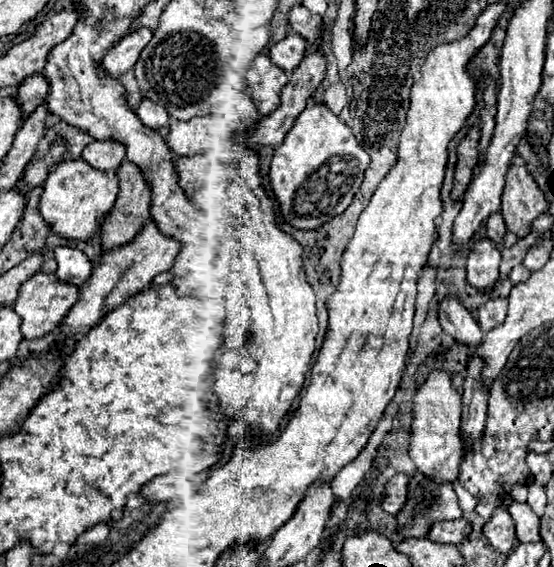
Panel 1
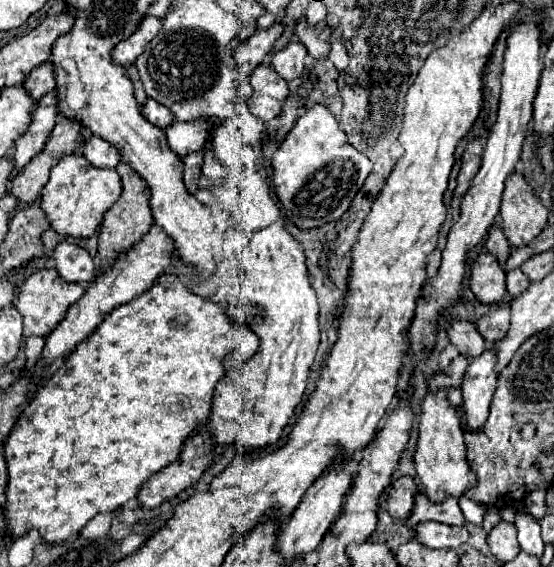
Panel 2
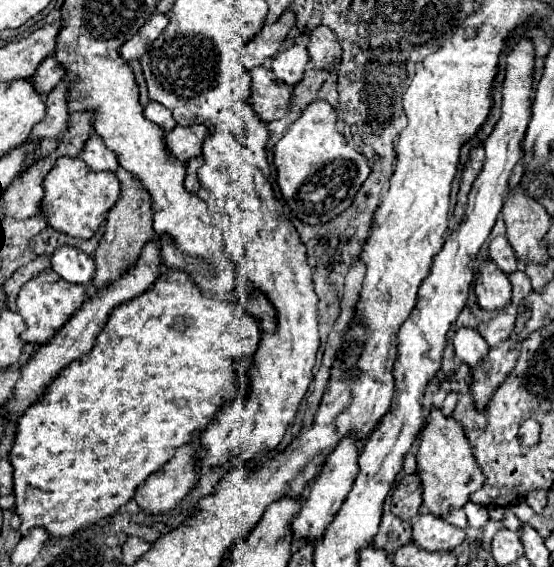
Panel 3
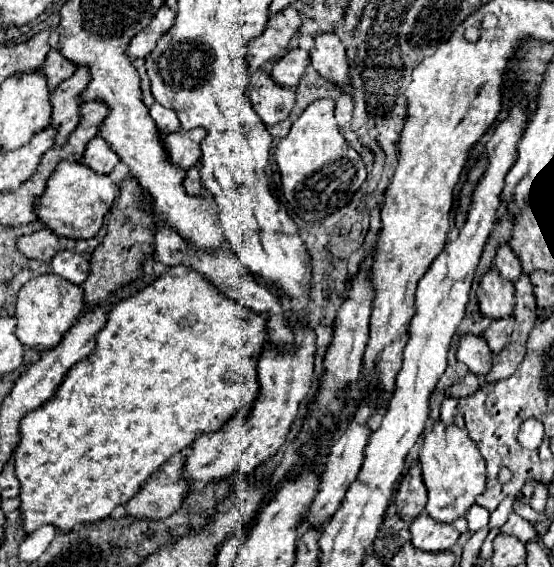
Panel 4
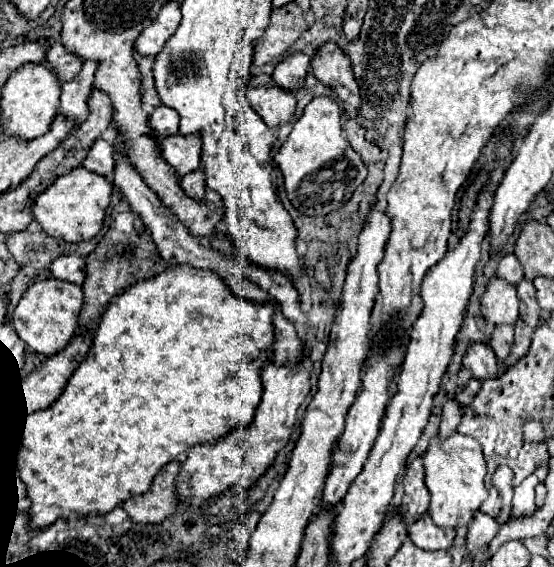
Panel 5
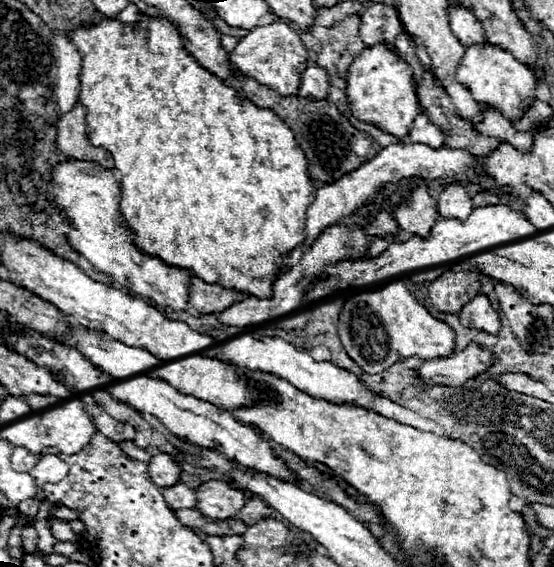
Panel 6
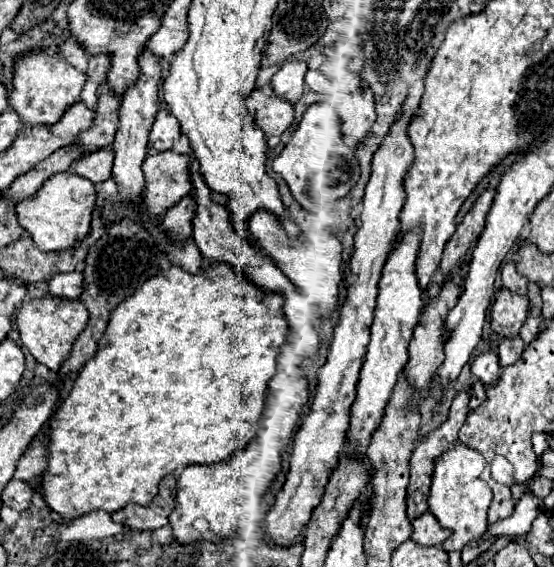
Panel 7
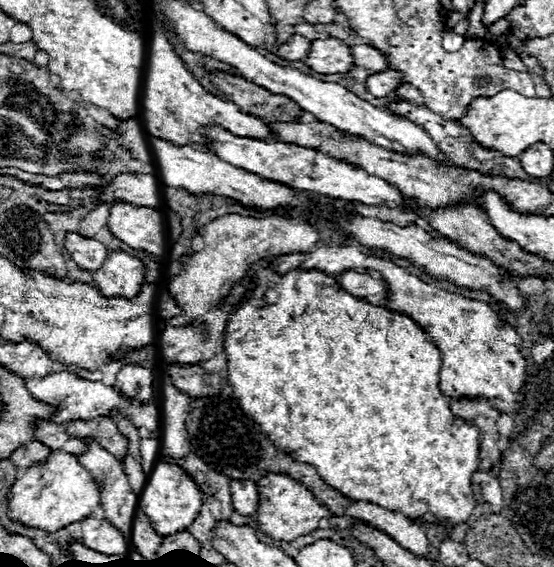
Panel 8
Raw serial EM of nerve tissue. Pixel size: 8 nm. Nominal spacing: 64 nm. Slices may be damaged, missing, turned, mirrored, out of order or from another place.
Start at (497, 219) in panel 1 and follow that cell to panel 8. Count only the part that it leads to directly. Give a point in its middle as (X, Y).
(298, 45)

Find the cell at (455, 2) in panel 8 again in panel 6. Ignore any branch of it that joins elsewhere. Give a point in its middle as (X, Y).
(59, 529)

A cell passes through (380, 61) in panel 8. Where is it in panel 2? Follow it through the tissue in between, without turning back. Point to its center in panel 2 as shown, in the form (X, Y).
(493, 326)

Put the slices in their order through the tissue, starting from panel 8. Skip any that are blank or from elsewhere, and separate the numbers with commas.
8, 7, 6, 5, 4, 3, 2, 1

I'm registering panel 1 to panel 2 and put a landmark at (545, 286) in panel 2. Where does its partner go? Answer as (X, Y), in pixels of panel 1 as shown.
(546, 281)

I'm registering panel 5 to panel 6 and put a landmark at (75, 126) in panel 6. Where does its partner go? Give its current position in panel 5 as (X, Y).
(140, 507)

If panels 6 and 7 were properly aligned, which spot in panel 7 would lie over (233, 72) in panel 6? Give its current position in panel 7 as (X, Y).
(69, 361)

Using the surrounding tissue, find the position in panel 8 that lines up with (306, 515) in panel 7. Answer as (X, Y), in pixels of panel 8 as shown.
(510, 277)

